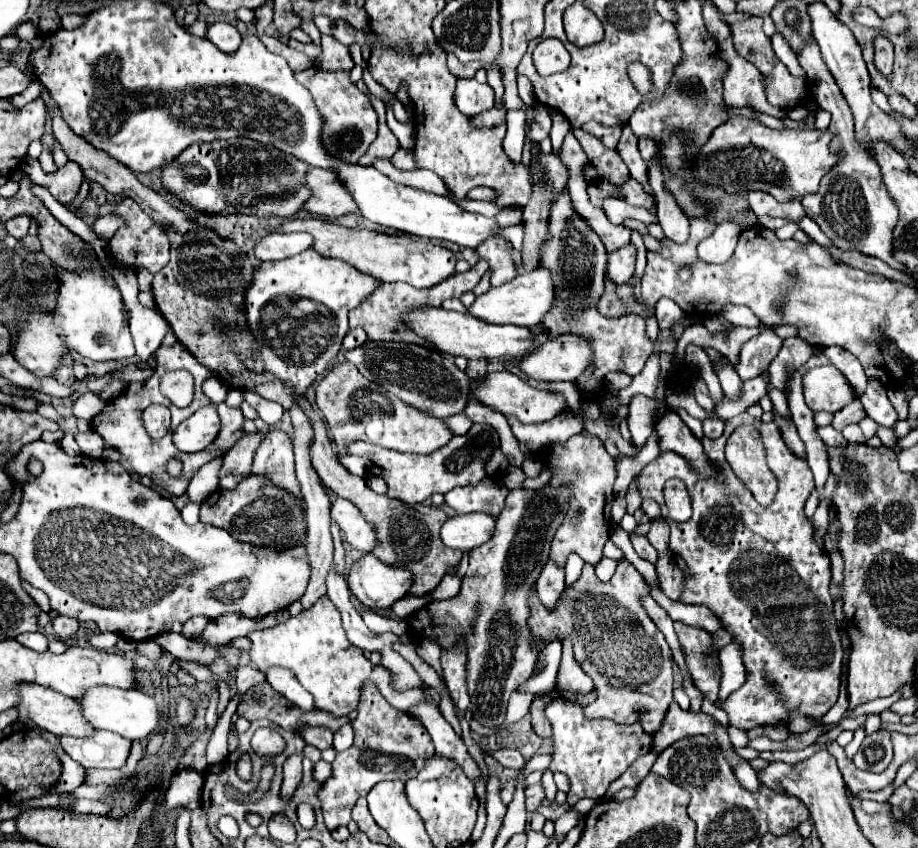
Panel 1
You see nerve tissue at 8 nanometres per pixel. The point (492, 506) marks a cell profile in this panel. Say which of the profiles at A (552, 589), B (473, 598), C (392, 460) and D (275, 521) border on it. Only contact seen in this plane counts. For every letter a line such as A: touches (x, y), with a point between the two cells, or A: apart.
A: apart
B: touches (503, 503)
C: touches (465, 485)
D: apart

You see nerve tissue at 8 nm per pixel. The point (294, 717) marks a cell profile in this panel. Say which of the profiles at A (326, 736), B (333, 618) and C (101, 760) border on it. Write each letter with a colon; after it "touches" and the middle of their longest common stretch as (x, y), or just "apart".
A: touches (317, 725)
B: touches (331, 713)
C: apart

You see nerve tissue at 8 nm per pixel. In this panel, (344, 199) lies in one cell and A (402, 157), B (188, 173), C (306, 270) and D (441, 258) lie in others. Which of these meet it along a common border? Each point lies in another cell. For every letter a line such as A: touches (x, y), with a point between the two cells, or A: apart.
A: apart
B: touches (307, 189)
C: apart
D: touches (318, 216)

